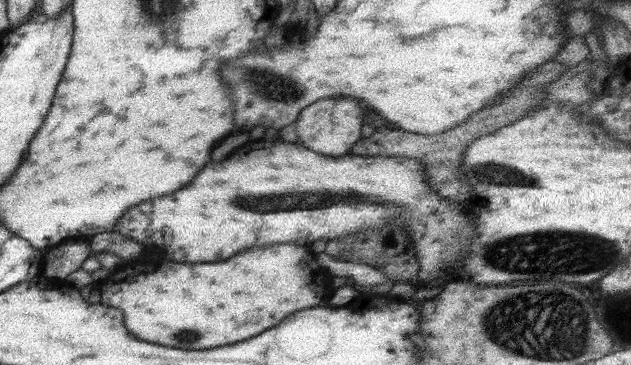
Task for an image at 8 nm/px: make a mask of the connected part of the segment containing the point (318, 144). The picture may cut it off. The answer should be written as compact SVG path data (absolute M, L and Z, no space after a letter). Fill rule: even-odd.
M326 98L306 106L296 120L296 134L302 146L326 156L340 156L349 153L352 145L360 138L362 108L354 98Z

